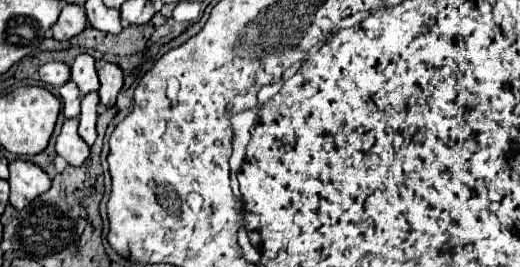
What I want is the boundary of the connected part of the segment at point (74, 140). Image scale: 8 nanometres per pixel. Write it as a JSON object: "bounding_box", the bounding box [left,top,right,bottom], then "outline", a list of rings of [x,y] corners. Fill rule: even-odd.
{"bounding_box":[57,119,89,165],"outline":[[[65,119],[63,123],[63,129],[57,137],[57,155],[65,157],[69,165],[83,165],[87,155],[89,155],[89,145],[79,137],[77,133],[77,127],[79,127],[79,119]]]}

